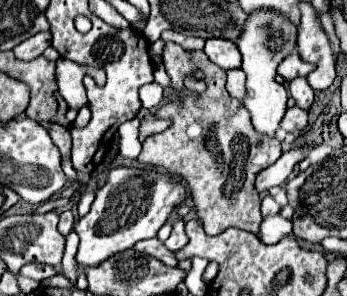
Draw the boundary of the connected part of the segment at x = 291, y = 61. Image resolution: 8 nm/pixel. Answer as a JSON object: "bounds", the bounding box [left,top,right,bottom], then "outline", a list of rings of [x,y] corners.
{"bounds":[277,54,313,82],"outline":[[[289,54],[277,68],[277,72],[289,82],[293,78],[299,78],[299,76],[307,76],[309,72],[313,70],[313,64],[307,64],[299,58],[299,54]]]}

